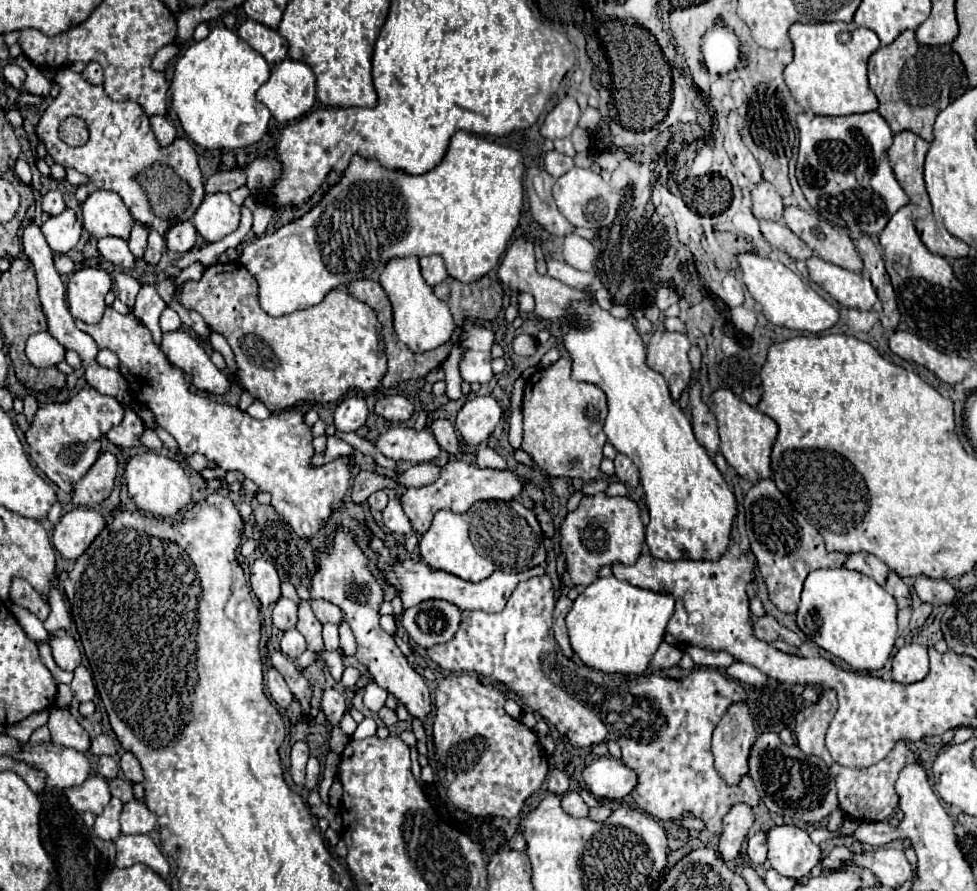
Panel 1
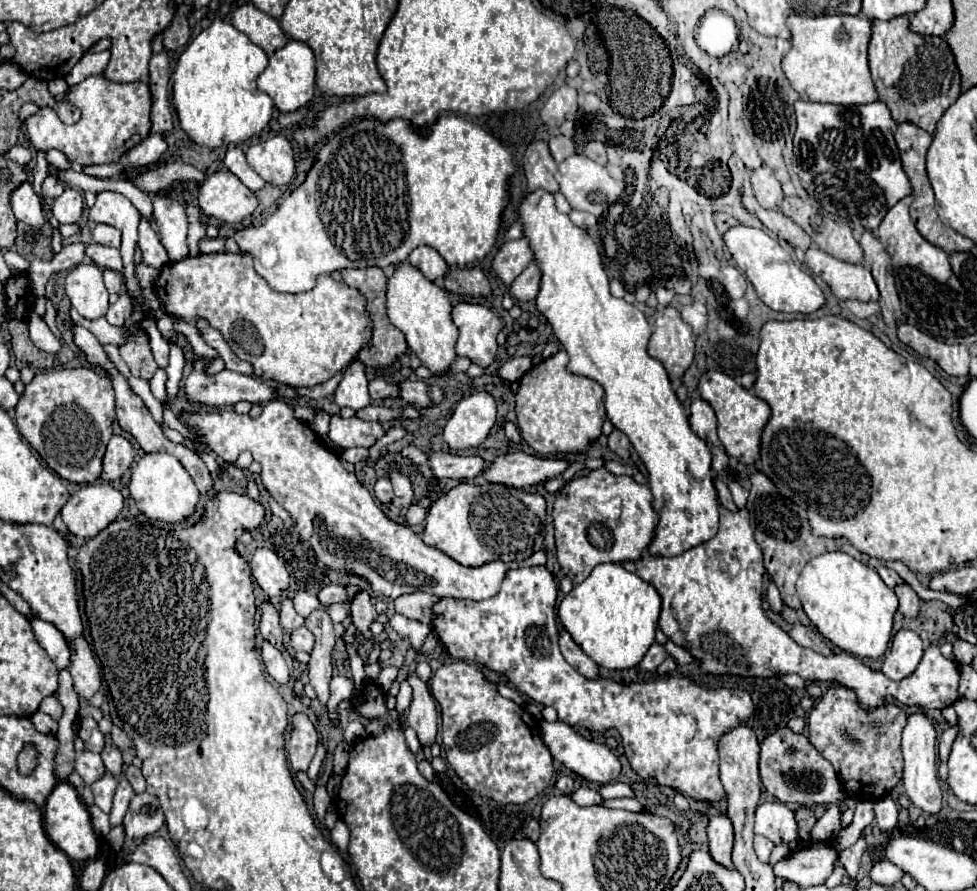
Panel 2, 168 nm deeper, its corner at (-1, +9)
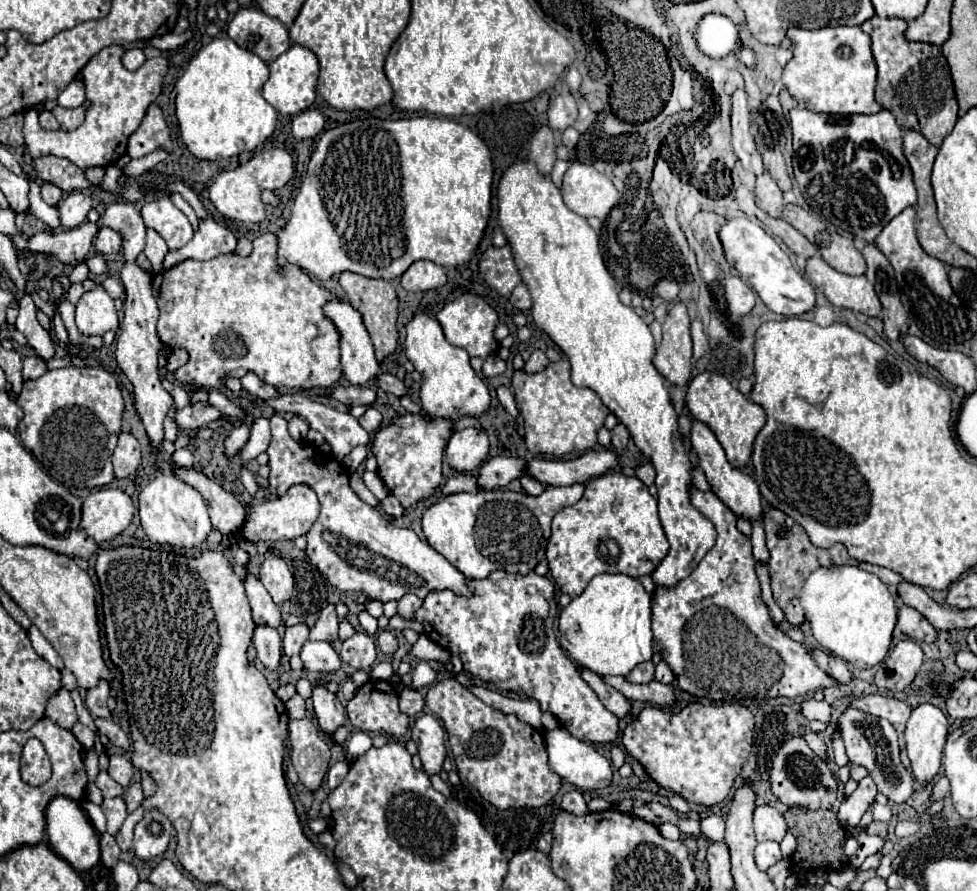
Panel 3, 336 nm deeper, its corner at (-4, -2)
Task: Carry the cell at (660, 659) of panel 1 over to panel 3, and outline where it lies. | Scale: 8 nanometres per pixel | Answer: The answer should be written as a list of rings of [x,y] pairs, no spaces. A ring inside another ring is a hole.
[[[644,661],[640,665],[636,665],[636,669],[632,669],[632,673],[626,675],[626,681],[630,683],[650,683],[654,679],[654,663],[652,661]]]

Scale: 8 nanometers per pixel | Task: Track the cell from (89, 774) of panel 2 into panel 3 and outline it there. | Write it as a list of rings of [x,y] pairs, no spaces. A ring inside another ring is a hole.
[[[100,771],[98,773],[96,785],[100,787],[100,791],[102,791],[104,797],[120,797],[120,795],[124,795],[124,787],[118,785],[106,771]]]

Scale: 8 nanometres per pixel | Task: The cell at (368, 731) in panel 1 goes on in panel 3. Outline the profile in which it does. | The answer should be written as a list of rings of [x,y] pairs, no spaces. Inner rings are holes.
[[[356,731],[356,733],[350,735],[350,739],[346,743],[346,757],[350,761],[354,761],[360,755],[364,755],[370,747],[372,747],[372,737],[368,733],[364,733],[364,731]]]

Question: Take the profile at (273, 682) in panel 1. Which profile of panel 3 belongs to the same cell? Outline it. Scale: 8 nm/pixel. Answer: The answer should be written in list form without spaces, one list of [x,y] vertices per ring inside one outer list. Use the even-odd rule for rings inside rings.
[[[256,625],[254,631],[254,647],[258,651],[258,659],[270,669],[278,669],[280,653],[282,653],[282,637],[278,629],[272,629],[270,625]]]

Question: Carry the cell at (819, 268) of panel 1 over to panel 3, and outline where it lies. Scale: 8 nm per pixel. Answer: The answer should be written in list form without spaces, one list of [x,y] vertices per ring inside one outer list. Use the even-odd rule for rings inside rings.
[[[810,257],[806,263],[806,279],[820,289],[828,301],[836,307],[866,313],[870,317],[880,315],[882,305],[874,293],[874,287],[864,275],[852,277],[832,269],[822,257]]]

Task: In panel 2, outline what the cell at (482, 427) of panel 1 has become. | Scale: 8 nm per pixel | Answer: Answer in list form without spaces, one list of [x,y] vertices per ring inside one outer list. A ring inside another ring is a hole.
[[[475,392],[459,400],[451,420],[445,426],[445,442],[451,450],[477,448],[495,424],[497,404],[487,392]]]

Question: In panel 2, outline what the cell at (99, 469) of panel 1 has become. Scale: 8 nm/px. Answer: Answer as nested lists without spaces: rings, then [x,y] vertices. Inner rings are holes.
[[[113,436],[107,444],[105,456],[103,456],[103,472],[101,472],[101,480],[103,482],[115,482],[123,476],[123,472],[131,466],[135,458],[133,446],[129,444],[129,440],[125,440],[123,436]]]

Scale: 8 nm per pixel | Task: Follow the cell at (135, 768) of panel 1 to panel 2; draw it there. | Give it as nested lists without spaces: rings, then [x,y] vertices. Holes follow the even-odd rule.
[[[113,726],[113,730],[111,730],[111,740],[113,740],[113,744],[115,744],[119,750],[129,750],[129,748],[133,746],[131,738],[129,738],[121,728],[117,728],[117,726]]]

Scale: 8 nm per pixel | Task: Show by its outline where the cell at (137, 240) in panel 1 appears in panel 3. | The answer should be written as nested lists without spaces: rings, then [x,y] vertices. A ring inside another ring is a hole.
[[[148,229],[144,253],[146,253],[146,257],[150,259],[154,273],[160,273],[160,271],[162,271],[162,259],[164,259],[164,255],[168,253],[168,245],[166,245],[166,241],[160,237],[160,233],[156,233],[154,229]]]

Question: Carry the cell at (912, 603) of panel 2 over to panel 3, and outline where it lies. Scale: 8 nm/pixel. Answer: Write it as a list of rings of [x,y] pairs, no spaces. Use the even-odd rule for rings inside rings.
[[[900,605],[898,627],[908,637],[924,641],[924,643],[934,643],[936,637],[938,637],[938,631],[930,625],[930,621],[924,615],[920,615],[916,609],[908,607],[908,605]]]

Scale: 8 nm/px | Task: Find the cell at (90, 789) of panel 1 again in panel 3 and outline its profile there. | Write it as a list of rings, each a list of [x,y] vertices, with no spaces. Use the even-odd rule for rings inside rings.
[[[114,797],[114,799],[104,799],[102,803],[102,811],[108,819],[108,833],[118,833],[128,811],[126,811],[126,803],[122,797]]]

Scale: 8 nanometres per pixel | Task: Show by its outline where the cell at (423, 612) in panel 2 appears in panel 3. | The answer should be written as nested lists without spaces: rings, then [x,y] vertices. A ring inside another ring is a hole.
[[[406,593],[400,601],[398,601],[398,615],[406,617],[406,619],[412,619],[414,617],[414,611],[422,605],[422,599],[416,597],[414,593]]]

